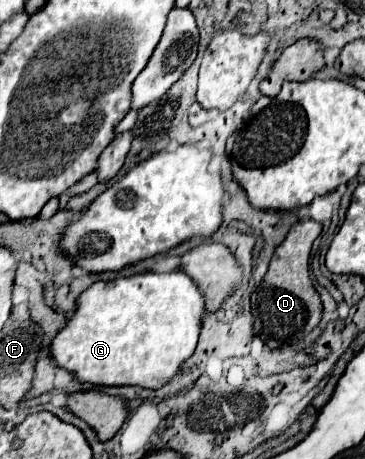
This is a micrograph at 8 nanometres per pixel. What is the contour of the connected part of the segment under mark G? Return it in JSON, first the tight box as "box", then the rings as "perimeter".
{"box":[51,271,205,389],"perimeter":[[[185,271],[171,273],[139,273],[113,281],[97,281],[81,293],[75,315],[51,343],[53,359],[59,367],[71,371],[79,381],[93,385],[137,385],[159,389],[169,383],[181,365],[193,355],[201,331],[201,315],[205,313],[205,297],[197,283]]]}

